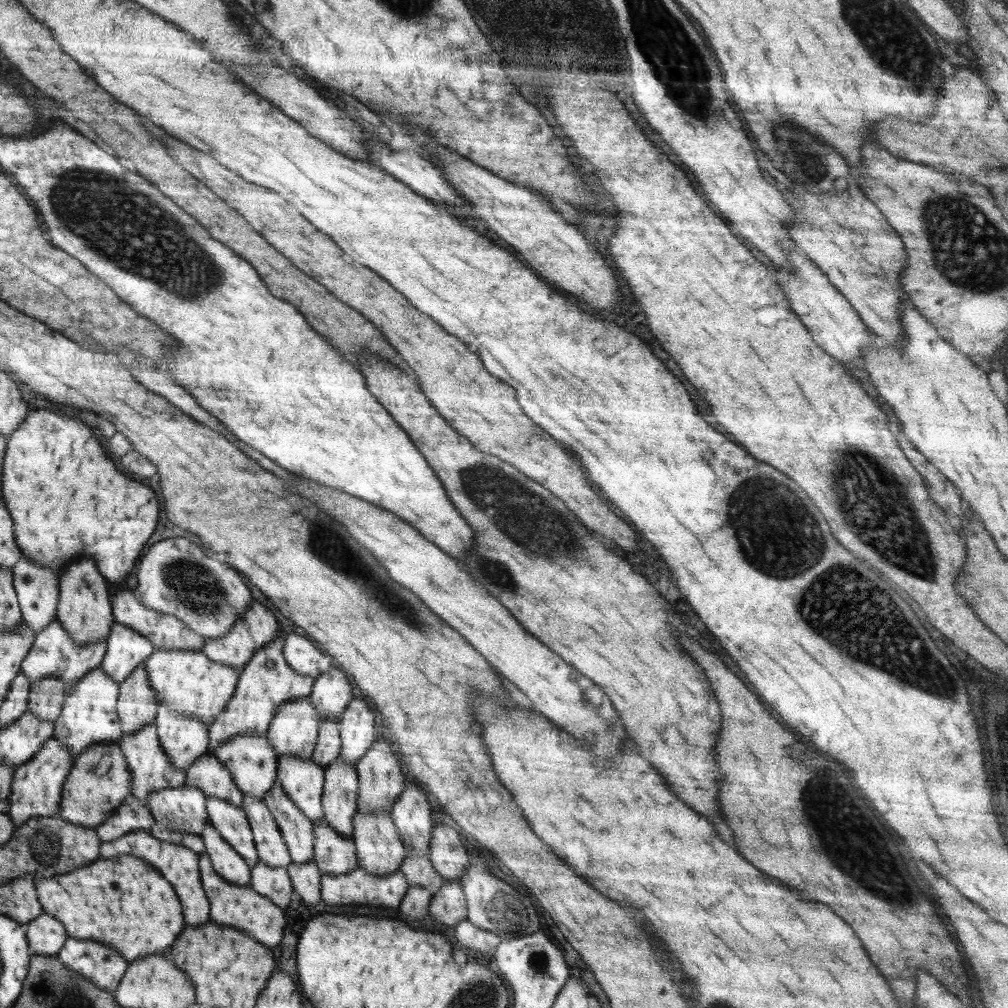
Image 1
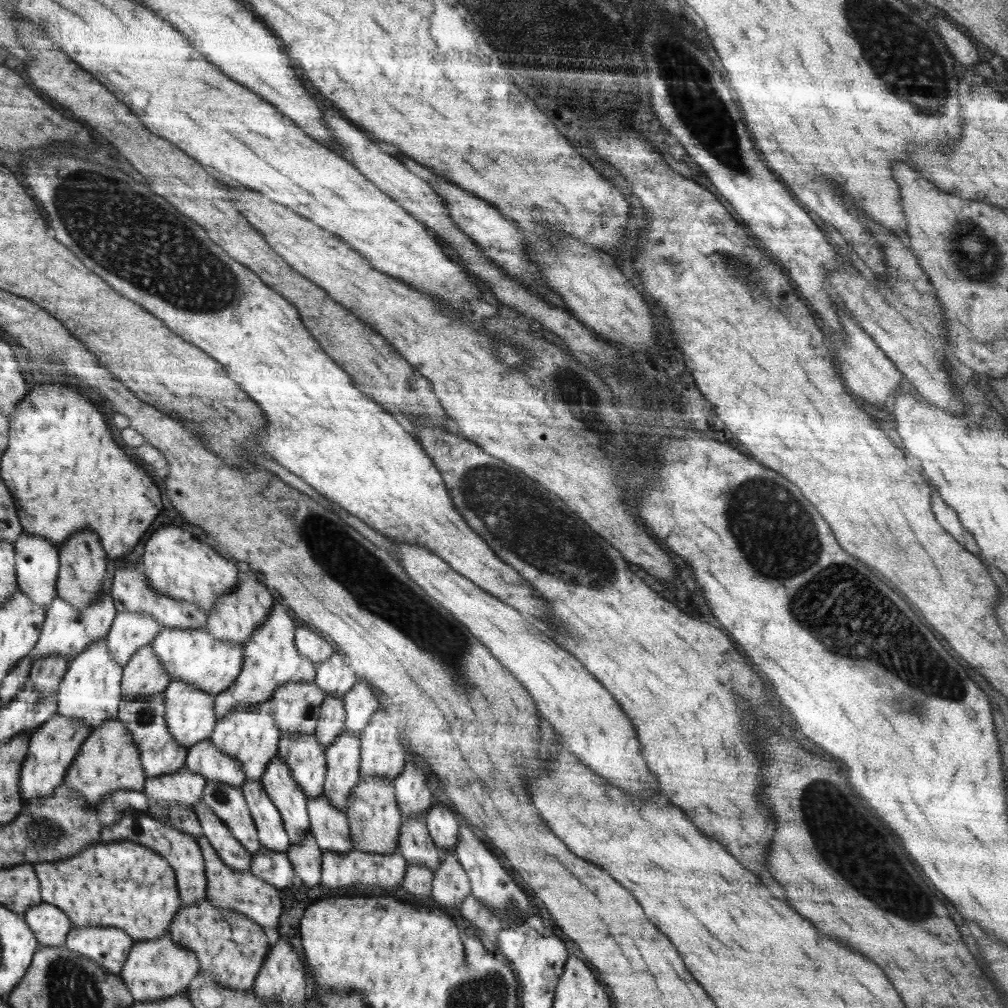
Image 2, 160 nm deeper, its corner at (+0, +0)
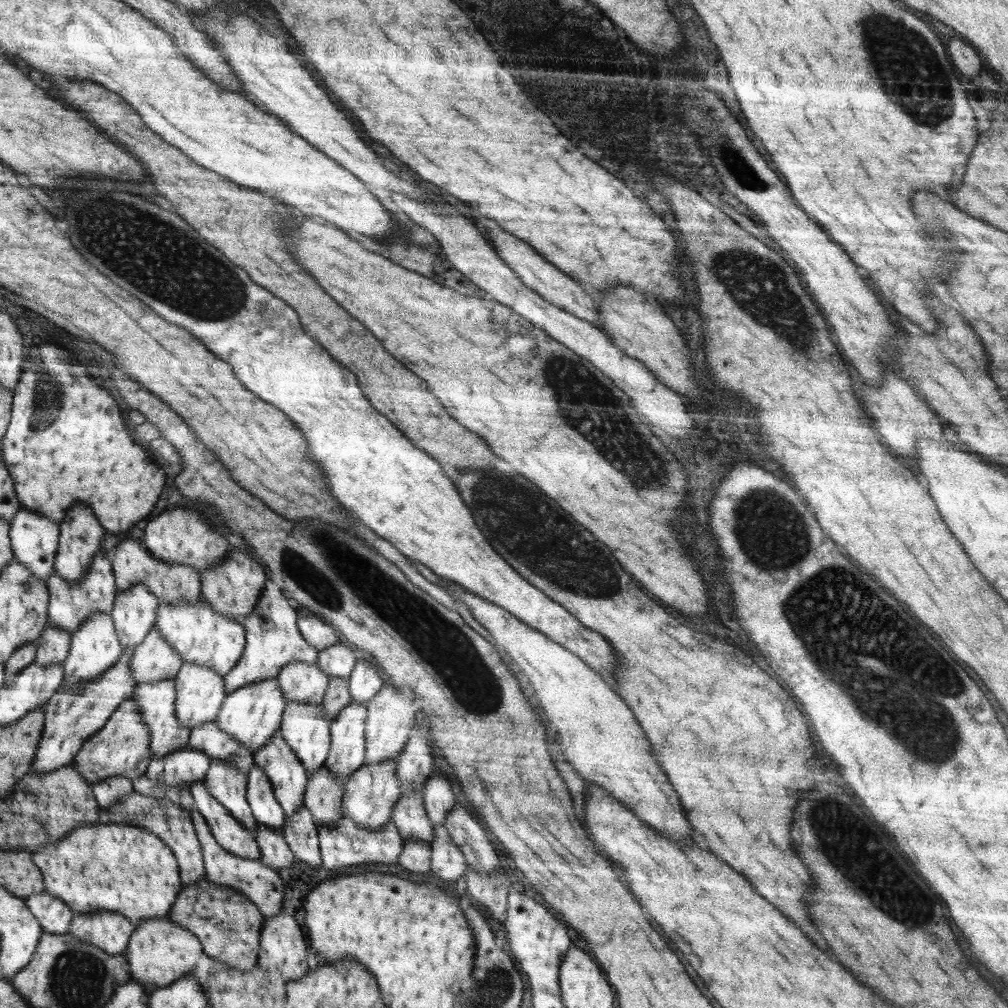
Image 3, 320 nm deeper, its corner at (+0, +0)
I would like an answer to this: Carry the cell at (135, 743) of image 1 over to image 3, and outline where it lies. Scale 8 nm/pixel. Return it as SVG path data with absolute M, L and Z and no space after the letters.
M175 678L159 680L155 683L136 684L132 700L135 700L140 705L143 721L151 729L152 758L168 756L171 752L188 744L191 730L187 726L184 726L175 715Z

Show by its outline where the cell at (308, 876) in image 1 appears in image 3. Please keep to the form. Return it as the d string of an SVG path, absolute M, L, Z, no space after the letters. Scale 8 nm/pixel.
M304 804L292 816L287 816L281 831L295 858L316 867L321 865L318 829L306 808Z

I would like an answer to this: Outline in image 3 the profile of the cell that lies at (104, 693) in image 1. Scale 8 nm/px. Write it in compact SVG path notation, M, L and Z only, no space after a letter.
M98 612L71 634L69 653L63 665L63 682L75 689L86 687L88 683L95 682L96 678L104 676L114 667L122 658L122 654L123 647L115 632L114 621L110 616Z

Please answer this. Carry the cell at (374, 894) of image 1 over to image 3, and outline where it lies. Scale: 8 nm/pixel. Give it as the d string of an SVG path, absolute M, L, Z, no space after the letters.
M342 818L336 822L334 828L319 828L318 830L319 850L321 853L321 865L326 870L348 870L352 866L360 864L381 864L381 866L395 866L399 862L399 856L403 852L405 842L402 833L394 823L388 823L384 830L368 831L359 828L354 820Z

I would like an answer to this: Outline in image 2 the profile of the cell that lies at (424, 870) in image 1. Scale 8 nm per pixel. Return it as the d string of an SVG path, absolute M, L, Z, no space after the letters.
M416 816L416 818L405 818L399 836L398 851L404 855L407 864L419 864L427 866L432 874L440 866L440 852L426 828L425 818Z

